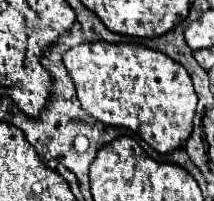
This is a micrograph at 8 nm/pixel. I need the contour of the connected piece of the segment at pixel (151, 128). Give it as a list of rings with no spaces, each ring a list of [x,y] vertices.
[[[85,42],[63,54],[81,106],[99,122],[137,132],[159,154],[173,152],[191,136],[197,94],[187,70],[167,54],[141,44]]]

